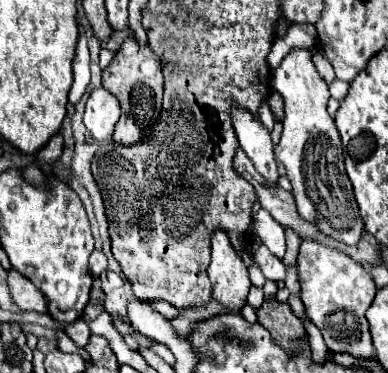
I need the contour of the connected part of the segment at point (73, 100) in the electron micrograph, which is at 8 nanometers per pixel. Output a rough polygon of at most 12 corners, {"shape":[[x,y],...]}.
{"shape":[[84,26],[72,62],[68,99],[76,104],[90,83],[90,53]]}

